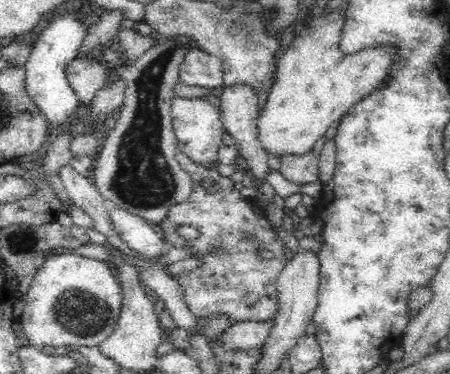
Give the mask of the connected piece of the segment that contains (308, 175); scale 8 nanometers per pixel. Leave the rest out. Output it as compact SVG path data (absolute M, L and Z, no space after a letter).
M312 149L302 155L293 153L283 153L279 156L280 172L282 176L290 182L304 185L318 180L319 157Z

